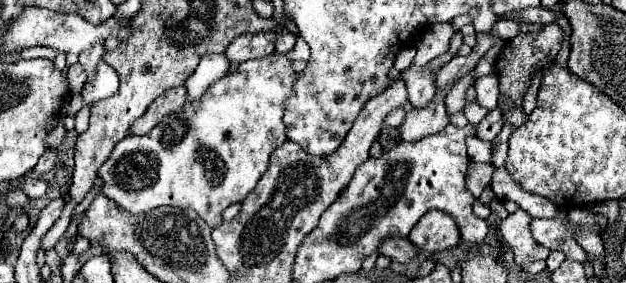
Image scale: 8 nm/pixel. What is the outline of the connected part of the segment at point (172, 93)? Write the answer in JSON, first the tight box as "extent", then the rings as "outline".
{"extent":[130,86,186,134],"outline":[[[178,86],[168,92],[164,92],[152,106],[146,110],[146,114],[134,122],[130,134],[148,134],[164,116],[172,114],[174,110],[180,110],[186,102],[186,88]]]}

